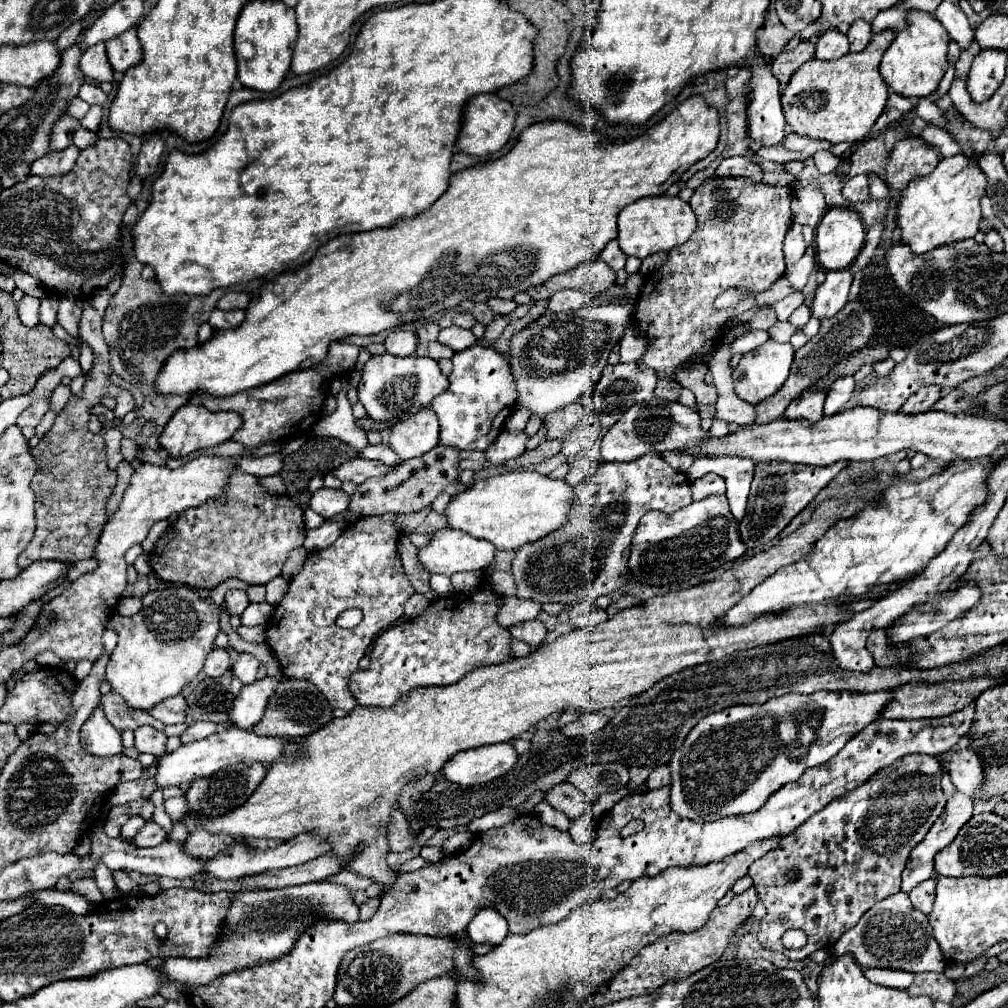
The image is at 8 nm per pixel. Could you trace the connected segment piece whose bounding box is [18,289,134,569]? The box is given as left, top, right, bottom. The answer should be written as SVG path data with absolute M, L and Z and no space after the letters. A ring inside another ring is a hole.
M98 289L84 299L84 315L80 321L80 337L90 345L94 353L94 365L86 375L86 385L82 395L72 395L66 407L56 415L52 429L40 439L36 447L30 449L37 464L37 471L31 481L36 494L36 529L28 547L18 557L18 567L24 569L38 559L60 561L74 565L82 559L90 559L98 535L108 519L106 503L116 487L118 475L108 469L104 439L88 431L88 417L92 407L100 405L104 397L114 397L116 418L123 418L134 409L134 399L126 389L120 389L108 381L108 345L104 343L100 325L104 309L110 301L108 289ZM84 541L84 557L82 557Z

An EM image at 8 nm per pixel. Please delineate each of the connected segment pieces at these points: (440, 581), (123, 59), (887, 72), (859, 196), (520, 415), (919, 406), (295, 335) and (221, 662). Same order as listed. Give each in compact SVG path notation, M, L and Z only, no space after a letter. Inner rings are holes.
M432 575L430 577L430 589L436 591L440 597L448 597L454 593L450 577L446 577L446 575Z
M136 25L132 29L124 31L120 37L106 41L106 53L108 53L110 65L116 73L124 73L128 67L140 63L142 47L136 37Z
M910 9L906 19L908 25L896 35L896 39L882 57L880 75L894 93L900 93L904 97L928 97L936 91L940 79L946 73L948 67L946 53L950 37L946 29L926 11Z
M856 175L850 181L846 181L842 195L856 203L856 201L868 201L870 199L870 187L868 187L868 177L866 175Z
M518 409L516 413L512 413L512 415L508 417L508 421L506 421L506 425L504 425L504 431L520 433L520 431L524 431L526 423L528 423L528 413L524 413L522 409Z
M924 385L924 389L916 391L908 401L902 405L902 413L920 413L920 411L930 411L932 405L940 399L942 389L940 385Z
M693 95L690 99L686 99L686 103L680 103L666 119L662 119L660 123L656 123L654 127L650 127L644 135L632 139L630 143L624 145L616 145L614 141L610 141L604 135L601 135L593 129L578 129L574 125L562 123L562 121L542 121L536 125L526 127L516 145L502 157L486 161L482 165L474 165L468 169L462 169L458 173L454 173L450 177L450 185L448 191L426 211L422 211L418 217L414 219L400 219L394 227L390 229L374 229L374 231L366 231L366 233L350 233L350 235L338 235L334 239L330 239L326 245L322 245L316 255L312 257L310 263L306 263L304 267L300 267L294 273L288 275L280 275L274 281L264 283L254 299L250 301L248 309L246 309L246 317L244 321L236 327L236 329L218 329L212 333L212 337L206 343L198 343L192 349L178 349L176 353L172 353L168 357L168 361L162 365L156 381L154 381L154 389L160 395L190 395L190 397L228 397L234 393L240 393L244 389L250 387L258 387L258 385L266 385L272 383L274 379L292 373L292 371L300 371L300 369L308 369L318 365L320 361L324 361L324 357L328 355L328 347L332 341L338 341L342 337L348 335L376 335L380 331L386 331L390 327L402 325L402 323L410 323L410 321L422 321L428 319L440 311L448 311L452 307L456 307L460 301L470 299L470 301L488 301L492 297L502 297L502 299L512 299L516 293L526 291L528 287L536 287L544 281L548 281L552 275L564 273L568 269L574 269L576 265L584 263L584 261L592 261L600 255L600 251L604 249L604 245L612 239L616 239L618 235L618 227L616 227L616 217L620 213L622 207L642 199L642 197L650 197L650 195L662 195L672 183L676 183L684 171L688 171L688 167L700 159L704 159L718 143L718 113L716 109L708 107L704 103L704 99L699 95Z
M212 649L206 657L206 663L204 663L204 673L206 677L220 677L222 673L226 673L230 669L230 657L228 657L228 651L226 649Z

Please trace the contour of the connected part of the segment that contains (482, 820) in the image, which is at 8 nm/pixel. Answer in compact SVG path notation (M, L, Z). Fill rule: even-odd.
M500 807L496 811L490 811L478 819L472 819L468 823L468 831L472 833L482 833L486 829L492 829L492 827L500 827L500 825L506 825L510 821L514 821L518 817L518 809L514 807Z

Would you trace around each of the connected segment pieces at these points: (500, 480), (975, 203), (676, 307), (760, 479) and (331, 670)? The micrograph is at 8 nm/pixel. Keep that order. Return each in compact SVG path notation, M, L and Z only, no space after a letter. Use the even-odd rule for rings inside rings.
M512 471L490 479L476 481L470 489L458 493L448 503L446 519L452 529L470 533L472 537L486 539L500 551L518 551L530 541L550 535L568 523L568 513L576 491L568 481L554 481L540 473Z
M964 153L944 157L930 175L912 179L904 189L898 205L898 227L902 229L902 241L910 245L912 253L922 255L938 245L974 237L982 221L982 195L986 195L986 177L978 165L978 159Z
M712 177L698 189L694 189L694 195L690 199L690 207L698 217L694 235L684 245L668 251L666 263L648 277L636 303L634 327L644 333L648 341L648 349L640 363L654 369L658 379L674 379L676 367L688 363L690 359L694 361L702 355L708 355L724 337L724 325L728 325L732 317L738 317L756 305L754 297L748 297L732 311L716 311L714 299L720 293L724 293L728 287L744 287L762 293L784 275L786 263L782 241L792 223L792 193L792 187L774 187L762 181L756 183L750 177Z
M786 461L756 463L754 481L748 495L748 509L740 523L740 535L744 543L750 549L770 543L846 465L848 461L832 463L826 467L808 467L804 463L786 463Z
M376 515L376 517L360 517L350 523L344 533L326 549L314 551L308 555L300 573L290 581L288 593L276 605L270 623L266 625L268 645L278 657L282 673L292 679L304 679L314 683L322 695L328 699L332 709L352 711L356 707L356 699L348 689L350 675L358 669L358 661L364 657L366 649L372 645L378 633L386 631L398 619L402 619L404 603L414 593L408 577L402 573L402 561L396 551L398 529L394 525L394 515ZM346 609L360 609L362 621L354 629L340 629L336 625L336 617Z

